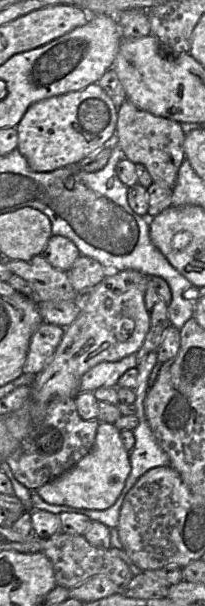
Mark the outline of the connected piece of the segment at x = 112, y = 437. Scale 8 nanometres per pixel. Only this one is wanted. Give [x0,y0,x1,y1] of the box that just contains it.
[36,422,131,510]

